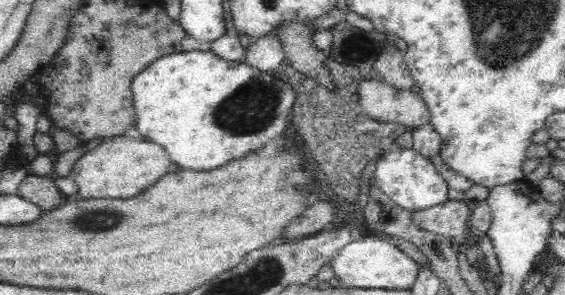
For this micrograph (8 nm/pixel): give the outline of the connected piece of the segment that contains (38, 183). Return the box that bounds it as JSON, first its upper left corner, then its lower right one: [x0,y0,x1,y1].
[17,175,66,212]

